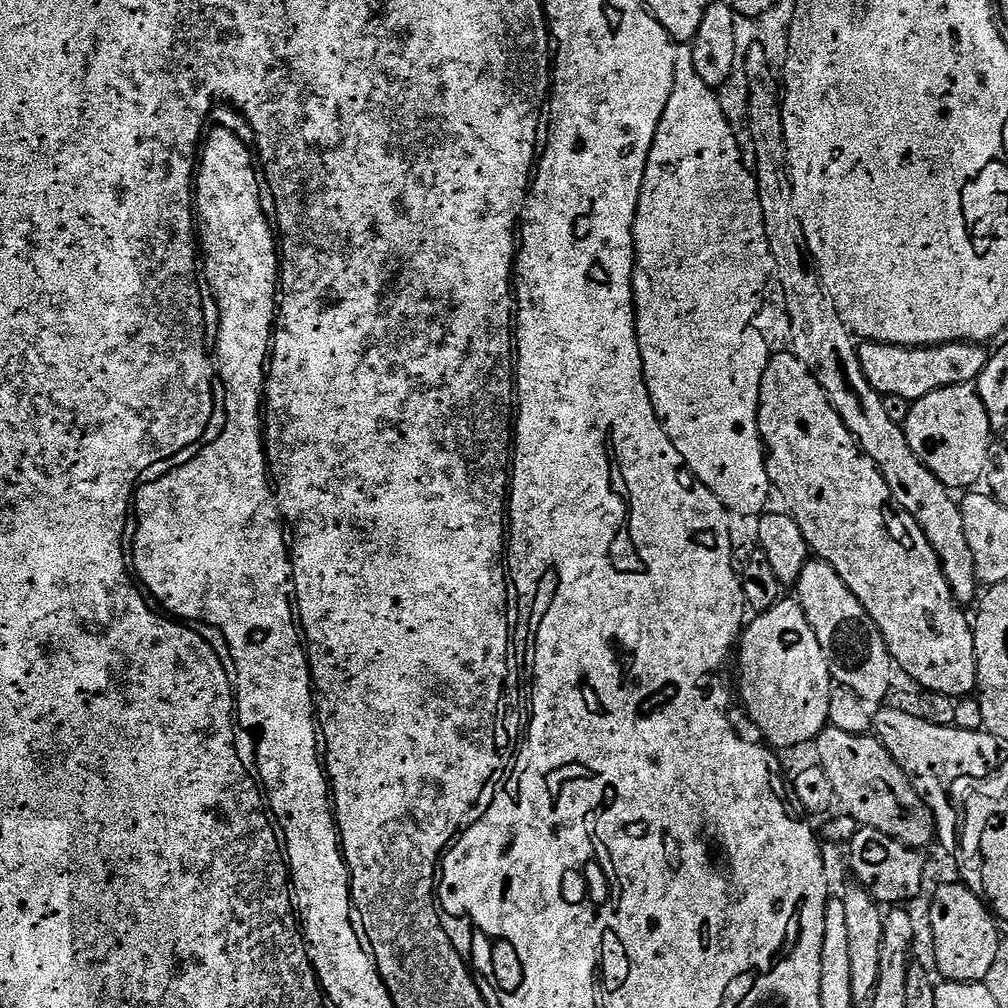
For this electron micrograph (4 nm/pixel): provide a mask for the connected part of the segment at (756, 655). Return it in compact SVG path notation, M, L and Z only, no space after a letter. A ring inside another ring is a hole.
M781 599L780 603L775 604L773 608L767 608L766 611L759 613L755 618L757 620L754 621L753 624L751 621L751 623L745 627L738 641L738 656L740 652L740 696L744 699L744 708L748 711L749 718L752 719L754 723L760 724L761 730L768 735L768 737L766 737L767 743L771 745L773 749L796 748L799 744L811 745L820 735L820 732L830 724L829 716L831 714L831 702L834 695L834 677L830 657L823 645L820 644L815 629L812 628L808 621L804 613L804 607L795 599Z

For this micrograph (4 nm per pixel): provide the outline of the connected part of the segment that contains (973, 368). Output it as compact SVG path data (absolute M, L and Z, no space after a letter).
M865 340L856 353L866 374L866 382L874 386L881 396L897 396L907 400L921 400L939 388L972 384L979 380L990 355L987 347L961 342L958 344L935 344L933 348L907 348L897 344L879 344L876 340Z

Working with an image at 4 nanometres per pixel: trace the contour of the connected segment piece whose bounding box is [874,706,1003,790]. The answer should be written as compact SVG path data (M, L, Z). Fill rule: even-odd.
M889 706L879 707L874 714L874 724L877 731L890 732L893 730L896 742L899 746L896 749L896 757L907 772L917 782L922 790L930 790L930 780L936 778L938 782L942 782L942 772L946 768L966 768L966 770L990 770L996 766L998 762L998 750L1003 743L1000 738L988 730L967 731L958 728L955 725L944 725L930 723L921 715L914 715L902 708L888 708Z

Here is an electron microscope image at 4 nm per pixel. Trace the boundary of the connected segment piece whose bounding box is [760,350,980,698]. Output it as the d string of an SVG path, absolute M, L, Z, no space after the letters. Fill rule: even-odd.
M791 350L780 352L777 356L775 353L768 361L766 374L762 376L762 386L760 387L760 439L766 445L768 477L772 479L773 485L778 489L778 492L784 495L785 502L792 507L789 508L791 515L795 516L798 526L808 542L809 549L819 559L825 560L830 566L834 566L834 570L838 570L842 582L846 582L846 586L856 595L858 602L862 602L862 606L866 606L870 618L874 618L874 622L882 630L882 634L888 643L888 649L892 652L892 659L898 665L899 671L901 668L910 679L917 680L925 688L925 693L937 692L938 694L946 694L957 698L971 697L977 691L980 683L980 663L976 653L976 630L973 621L970 616L968 620L967 614L964 613L967 611L962 607L960 601L956 599L956 595L952 593L952 587L946 578L944 567L941 566L938 554L930 546L926 534L920 528L920 523L905 508L896 503L896 499L892 497L892 487L886 482L886 478L880 473L876 463L870 457L864 455L864 451L856 443L855 436L844 425L842 418L834 410L830 398L824 392L824 387L814 378L814 374L806 366L806 362L802 362L796 357L795 352Z

